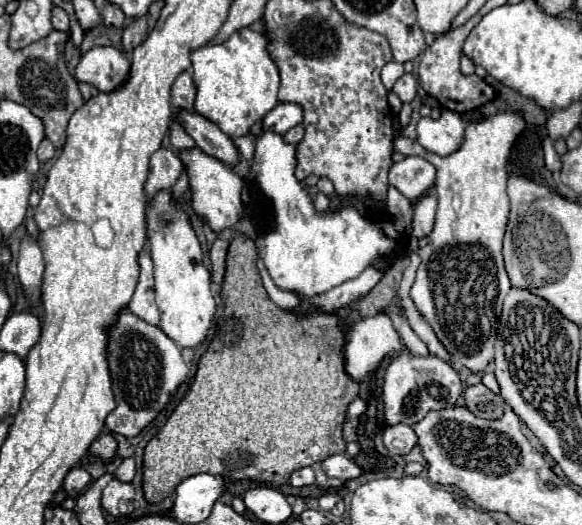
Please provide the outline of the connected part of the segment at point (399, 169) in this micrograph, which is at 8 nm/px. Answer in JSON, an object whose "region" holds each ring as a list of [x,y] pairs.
{"region":[[[407,156],[389,170],[389,184],[411,202],[419,200],[435,182],[435,166],[421,156]]]}

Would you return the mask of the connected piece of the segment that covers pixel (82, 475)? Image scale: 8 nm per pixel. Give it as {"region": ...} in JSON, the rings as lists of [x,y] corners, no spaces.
{"region":[[[75,466],[75,468],[71,468],[69,474],[65,476],[63,488],[65,488],[65,492],[67,492],[71,498],[77,498],[77,496],[89,486],[89,482],[91,482],[89,472],[87,472],[85,468],[81,468],[81,466]]]}

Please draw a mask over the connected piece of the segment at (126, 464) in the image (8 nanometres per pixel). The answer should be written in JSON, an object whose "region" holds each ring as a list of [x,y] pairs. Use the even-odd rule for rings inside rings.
{"region":[[[125,458],[121,462],[121,466],[117,468],[117,478],[123,482],[131,482],[135,476],[135,460],[133,458]]]}

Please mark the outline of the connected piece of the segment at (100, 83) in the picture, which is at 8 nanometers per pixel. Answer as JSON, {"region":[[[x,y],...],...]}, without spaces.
{"region":[[[97,46],[81,54],[75,66],[75,78],[79,82],[93,84],[101,92],[111,92],[127,80],[131,62],[125,54],[111,46]]]}

